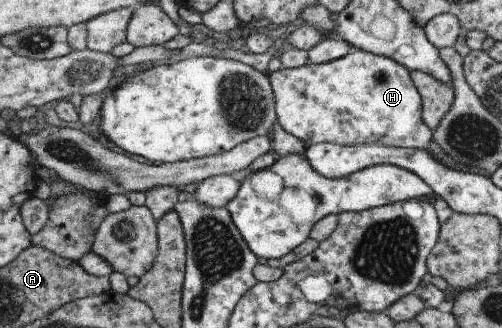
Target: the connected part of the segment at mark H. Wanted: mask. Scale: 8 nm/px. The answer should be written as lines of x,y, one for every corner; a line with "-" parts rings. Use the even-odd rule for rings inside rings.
352,49
340,59
320,65
306,63
297,68
283,68
276,72
269,72
268,78
275,103
276,121
281,125
281,128
286,131
286,133
292,134
294,137
296,137
296,139
302,140
306,146
322,142
332,142
343,146
377,143
385,146
418,148
426,150
426,147
430,145
430,140
433,139
433,131
428,129
428,127
426,127
422,121
421,97
418,95
414,84
411,82
409,69
406,66
400,65
391,57
382,54
373,54
362,49

